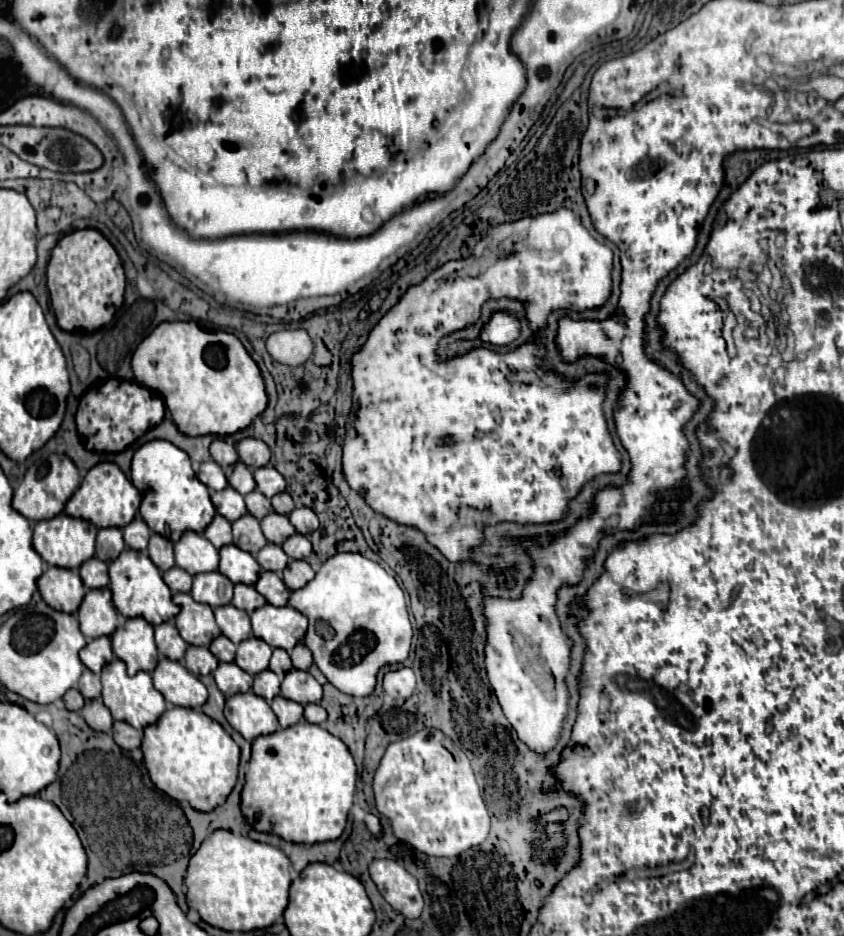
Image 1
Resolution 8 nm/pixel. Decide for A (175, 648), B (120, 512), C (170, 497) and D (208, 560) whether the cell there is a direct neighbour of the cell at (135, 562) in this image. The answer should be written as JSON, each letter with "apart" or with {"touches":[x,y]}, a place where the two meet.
{"A":{"touches":[164,621]},"B":"apart","C":"apart","D":"apart"}

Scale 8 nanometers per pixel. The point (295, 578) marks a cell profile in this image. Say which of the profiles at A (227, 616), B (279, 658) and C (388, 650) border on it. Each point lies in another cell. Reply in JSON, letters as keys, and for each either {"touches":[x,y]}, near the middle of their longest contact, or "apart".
{"A":"apart","B":"apart","C":{"touches":[305,584]}}

